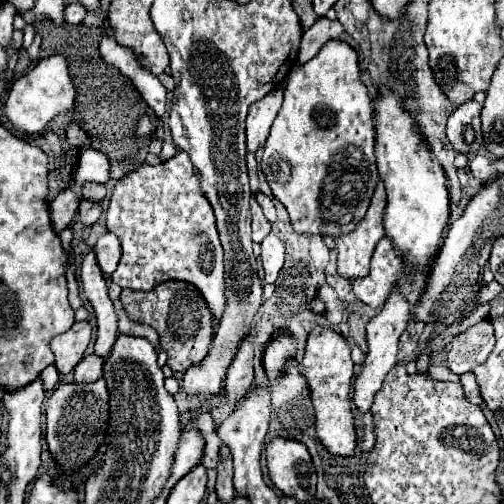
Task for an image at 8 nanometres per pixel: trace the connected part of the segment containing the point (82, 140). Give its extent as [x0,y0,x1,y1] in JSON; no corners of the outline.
[66,122,94,150]

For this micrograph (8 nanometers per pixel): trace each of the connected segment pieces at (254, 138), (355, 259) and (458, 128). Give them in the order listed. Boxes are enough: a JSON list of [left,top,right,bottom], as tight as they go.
[[246,88,284,152],[336,182,386,280],[448,100,484,154]]

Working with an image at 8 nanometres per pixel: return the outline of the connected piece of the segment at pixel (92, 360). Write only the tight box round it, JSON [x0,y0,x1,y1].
[74,354,104,382]

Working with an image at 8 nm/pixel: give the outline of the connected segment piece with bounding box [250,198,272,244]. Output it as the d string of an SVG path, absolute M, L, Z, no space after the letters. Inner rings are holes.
M252 198L250 200L250 211L251 211L251 219L252 219L252 240L254 243L260 244L268 234L270 234L270 222L264 218L264 214L260 212L260 208L258 208L258 204L256 204L256 200Z

